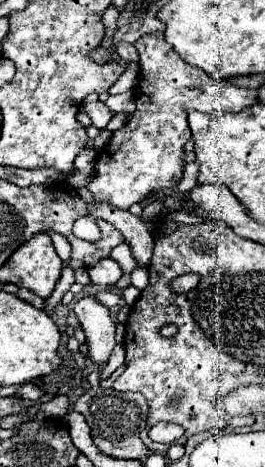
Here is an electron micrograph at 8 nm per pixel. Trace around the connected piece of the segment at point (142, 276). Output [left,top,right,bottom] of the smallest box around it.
[131,267,149,291]

